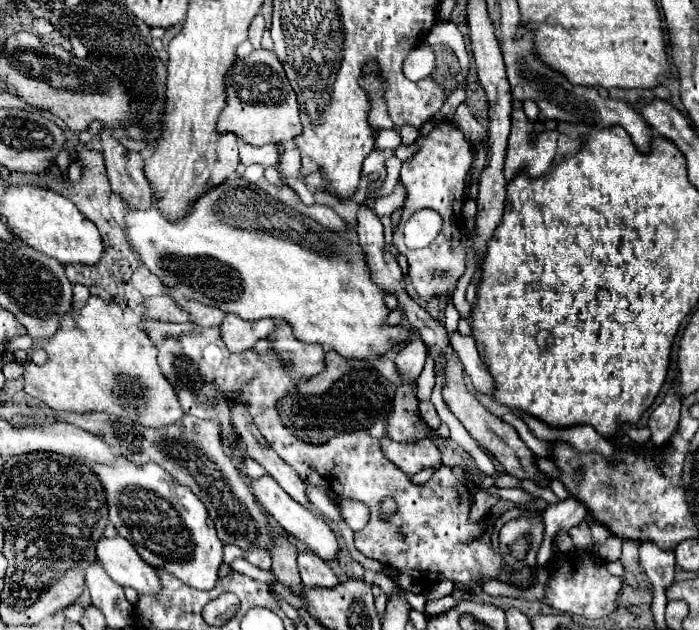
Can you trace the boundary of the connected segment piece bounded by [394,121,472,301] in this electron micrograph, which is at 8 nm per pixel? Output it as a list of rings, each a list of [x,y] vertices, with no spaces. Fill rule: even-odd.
[[[450,121],[438,123],[436,129],[428,137],[424,139],[418,137],[418,145],[420,145],[420,151],[408,163],[402,165],[402,173],[400,173],[400,181],[404,183],[408,197],[406,197],[406,205],[402,211],[402,221],[398,229],[394,231],[394,245],[398,247],[402,255],[408,257],[408,265],[410,265],[408,277],[412,285],[416,287],[418,295],[424,301],[430,301],[432,297],[440,297],[440,295],[448,297],[456,289],[456,281],[460,279],[466,267],[464,245],[462,245],[462,225],[464,225],[462,205],[466,201],[464,179],[472,167],[472,147],[464,139],[462,131]],[[420,209],[438,211],[442,215],[442,229],[428,247],[410,251],[404,245],[402,229],[404,229],[406,219],[414,211],[420,211]]]

